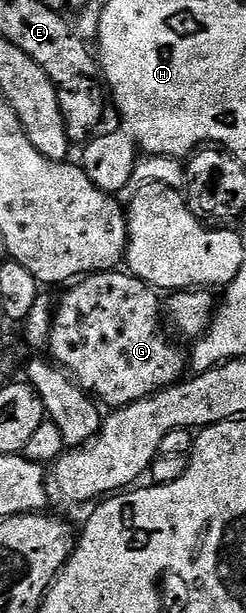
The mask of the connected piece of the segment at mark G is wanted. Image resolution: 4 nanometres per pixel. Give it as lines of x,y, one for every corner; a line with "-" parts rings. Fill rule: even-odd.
111,271
89,274
71,284
66,291
54,310
54,326
50,332
48,346
48,352
51,353
49,356
53,364
65,369
89,396
97,399
103,406
131,405
140,399
151,397
160,389
178,384
187,376
187,350
173,345
166,338
166,333
162,330
164,305
160,300
159,290
154,286
146,285
129,271

